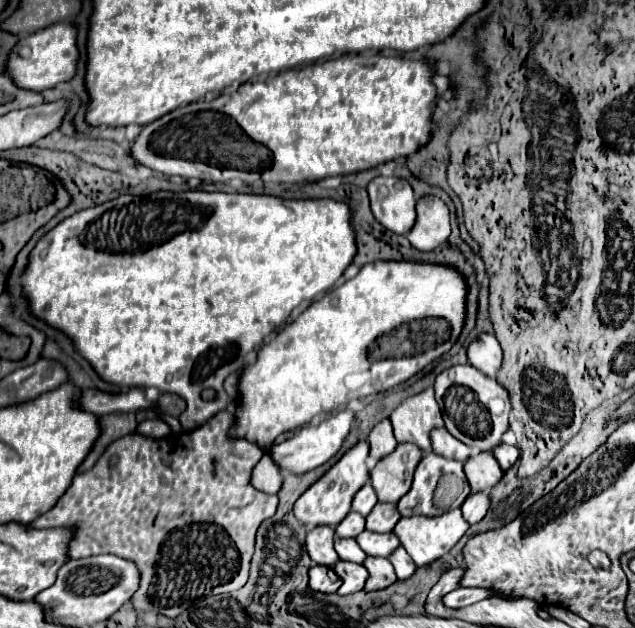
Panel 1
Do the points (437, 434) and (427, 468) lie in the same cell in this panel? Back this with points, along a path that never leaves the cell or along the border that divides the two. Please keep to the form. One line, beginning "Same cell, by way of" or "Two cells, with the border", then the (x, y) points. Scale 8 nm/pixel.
Two cells, with the border (431, 451), (436, 453), (436, 455), (441, 455), (442, 457), (445, 457), (446, 459), (453, 459), (459, 462), (463, 462)

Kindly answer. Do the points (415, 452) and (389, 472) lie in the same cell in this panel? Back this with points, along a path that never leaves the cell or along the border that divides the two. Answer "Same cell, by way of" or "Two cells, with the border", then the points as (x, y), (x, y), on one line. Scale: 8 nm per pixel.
Same cell, by way of (409, 447), (395, 457)

